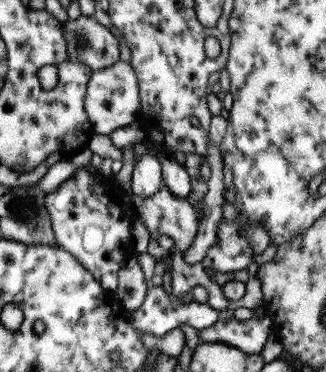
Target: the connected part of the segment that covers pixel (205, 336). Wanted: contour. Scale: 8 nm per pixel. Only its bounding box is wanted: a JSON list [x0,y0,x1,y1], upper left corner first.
[197,315,273,355]

